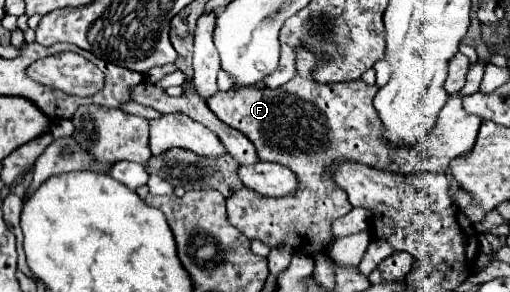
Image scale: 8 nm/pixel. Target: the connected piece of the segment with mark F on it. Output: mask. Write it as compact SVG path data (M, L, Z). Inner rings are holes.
M298 49L298 77L288 81L286 85L278 89L230 89L230 91L218 91L214 97L210 97L210 111L226 125L242 131L256 147L258 157L262 161L276 161L284 163L294 173L298 173L298 179L302 181L300 193L294 193L294 197L262 197L246 187L238 189L232 193L226 201L228 207L228 219L234 227L238 227L248 239L260 239L268 247L280 247L280 245L290 245L296 253L314 257L324 255L330 257L330 245L334 241L332 237L332 221L344 217L352 205L342 189L338 189L330 177L326 175L326 165L334 161L334 157L346 157L352 161L362 161L366 165L378 167L378 169L388 169L388 171L398 171L398 173L420 173L420 171L444 171L450 167L450 161L456 157L466 155L472 151L474 141L478 137L478 129L482 119L466 115L462 109L462 95L452 93L448 95L446 105L438 113L438 121L432 129L430 135L426 135L420 143L416 145L392 145L384 137L382 131L382 121L378 117L378 111L374 109L374 95L378 93L378 87L370 87L362 81L352 81L346 85L318 85L316 81L310 81L310 69L314 69L316 57L308 49Z

